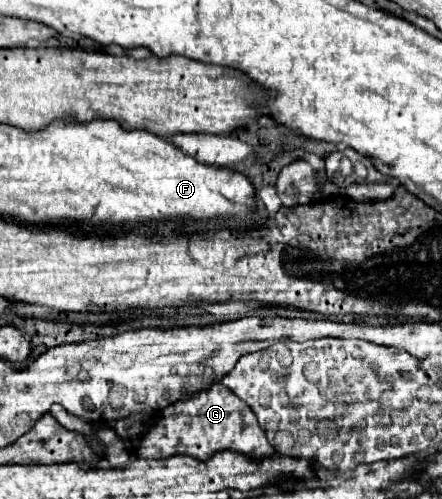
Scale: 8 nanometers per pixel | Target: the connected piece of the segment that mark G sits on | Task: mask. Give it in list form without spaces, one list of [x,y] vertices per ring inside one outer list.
[[[217,383],[209,391],[199,393],[193,399],[177,401],[165,407],[149,427],[145,437],[141,437],[137,457],[163,459],[175,453],[185,453],[201,461],[207,461],[211,455],[223,449],[233,449],[253,459],[265,459],[275,455],[273,447],[265,437],[265,431],[259,427],[257,417],[253,417],[249,405],[237,399],[235,393],[225,389],[225,385]]]

